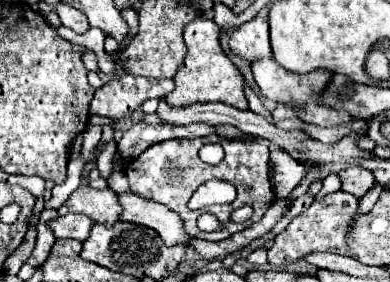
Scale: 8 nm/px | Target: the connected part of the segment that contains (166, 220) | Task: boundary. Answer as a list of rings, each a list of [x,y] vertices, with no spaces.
[[[122,192],[118,194],[118,200],[122,206],[120,220],[142,224],[156,230],[166,244],[188,242],[188,234],[182,228],[180,216],[176,216],[176,212],[172,212],[164,204],[148,200],[136,192]]]

